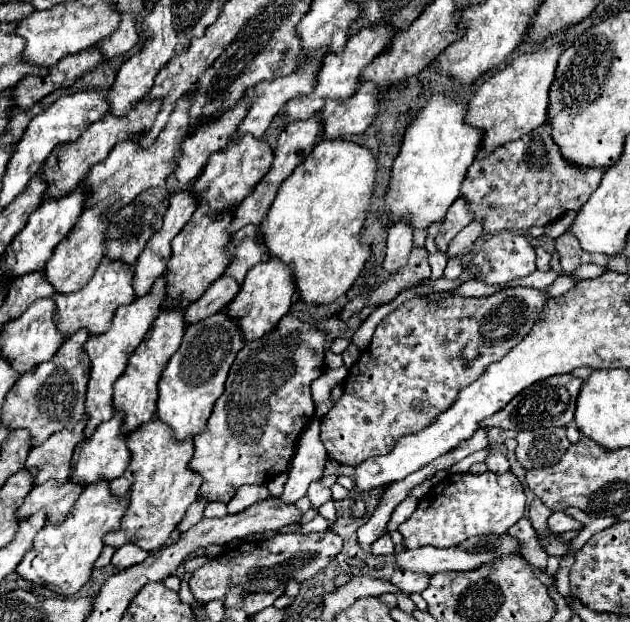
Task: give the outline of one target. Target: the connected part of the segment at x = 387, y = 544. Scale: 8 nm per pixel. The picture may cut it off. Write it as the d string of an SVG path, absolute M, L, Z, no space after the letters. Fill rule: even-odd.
M384 533L374 545L372 545L372 553L374 555L388 555L388 553L394 553L394 543L390 539L388 533Z

